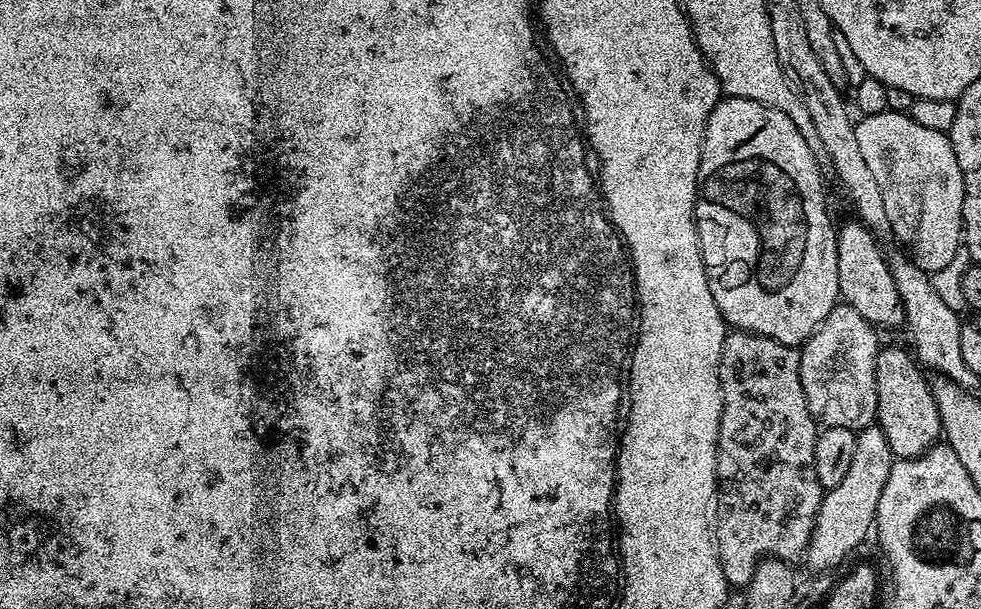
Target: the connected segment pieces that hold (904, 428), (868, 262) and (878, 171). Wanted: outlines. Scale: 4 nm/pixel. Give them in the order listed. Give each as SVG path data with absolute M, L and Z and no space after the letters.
M881 347L876 359L876 393L878 406L876 420L878 427L890 442L893 457L909 460L920 456L927 448L941 439L941 426L938 406L925 369L914 359L907 347Z
M851 218L844 225L836 228L836 245L838 246L838 286L843 303L858 310L862 318L866 318L877 329L900 328L903 329L906 324L904 316L904 306L902 298L898 294L898 286L894 286L894 278L888 269L888 260L884 252L880 249L881 241L873 236L872 232L857 219Z
M891 110L860 116L855 125L858 146L882 189L891 235L908 247L907 255L923 272L931 274L950 266L964 235L964 183L947 132L918 126L911 114Z

